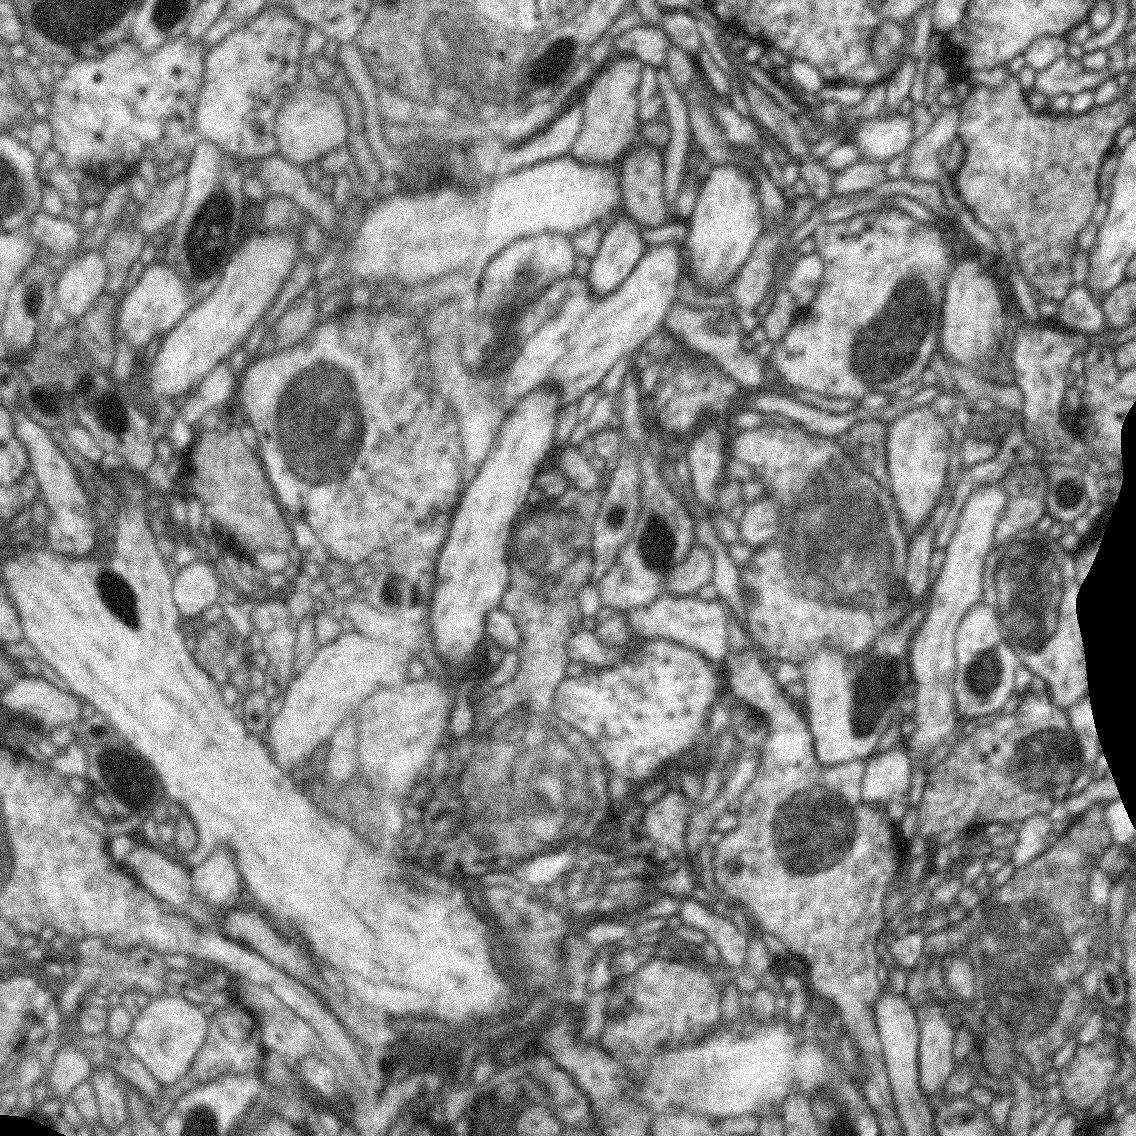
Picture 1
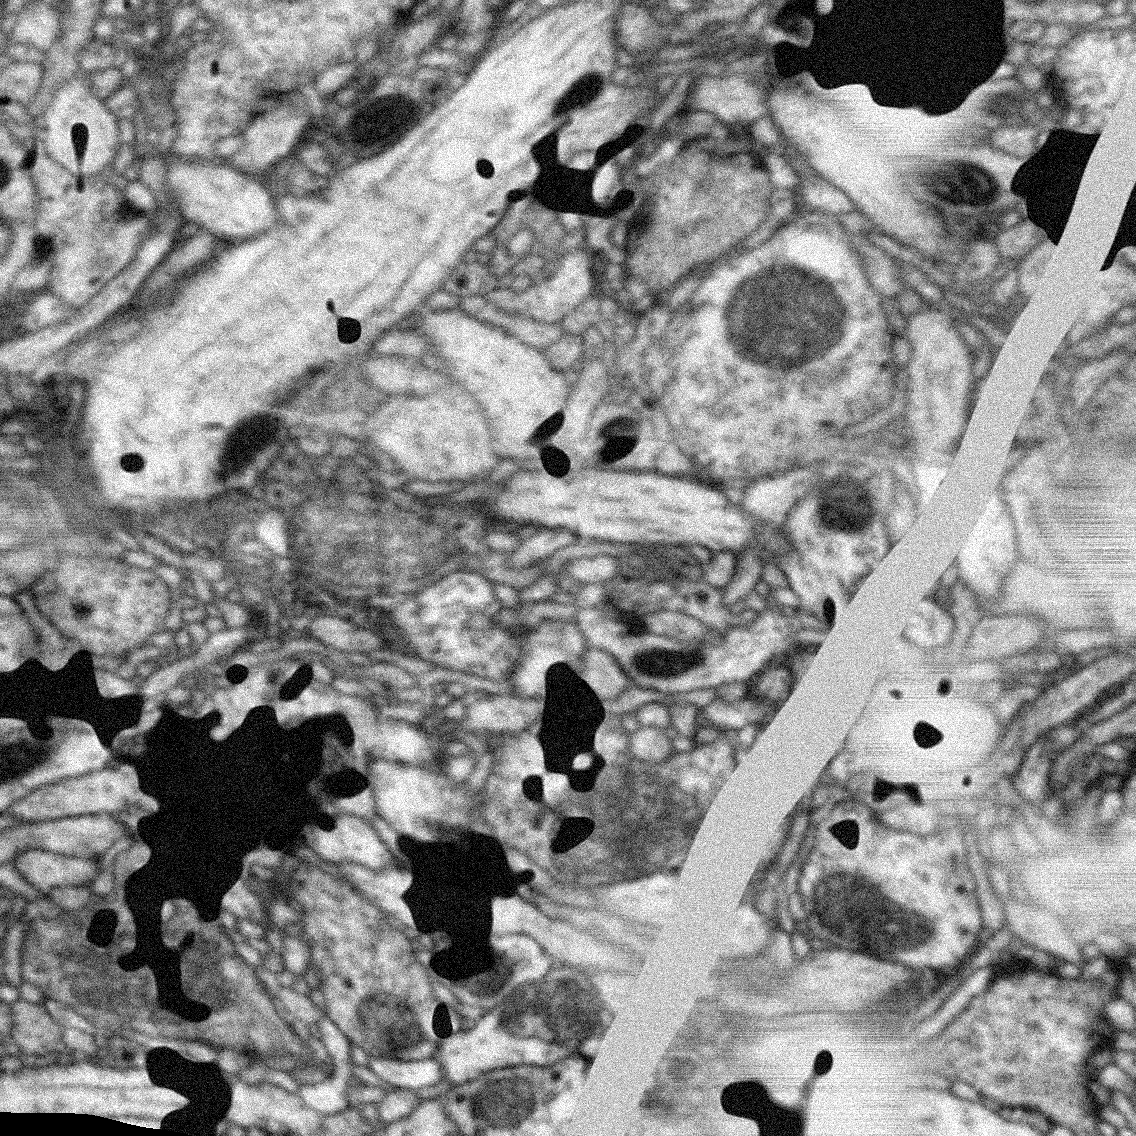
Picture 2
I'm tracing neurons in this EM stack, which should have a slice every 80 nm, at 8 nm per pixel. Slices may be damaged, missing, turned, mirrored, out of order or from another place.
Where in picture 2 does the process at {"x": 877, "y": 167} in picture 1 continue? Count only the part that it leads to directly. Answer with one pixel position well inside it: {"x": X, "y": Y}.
{"x": 1001, "y": 850}

